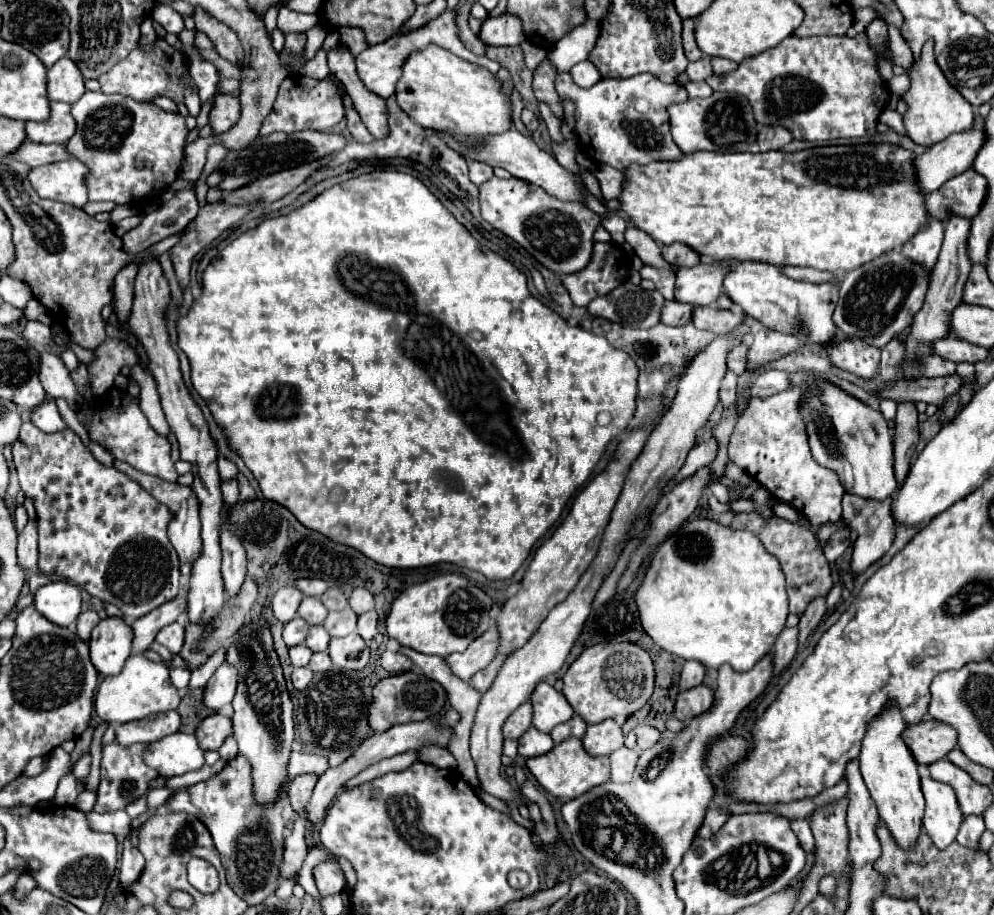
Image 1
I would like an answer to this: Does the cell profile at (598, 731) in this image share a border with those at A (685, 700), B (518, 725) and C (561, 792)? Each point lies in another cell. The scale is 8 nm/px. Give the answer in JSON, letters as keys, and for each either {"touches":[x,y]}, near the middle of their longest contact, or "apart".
{"A":"apart","B":"apart","C":{"touches":[589,753]}}

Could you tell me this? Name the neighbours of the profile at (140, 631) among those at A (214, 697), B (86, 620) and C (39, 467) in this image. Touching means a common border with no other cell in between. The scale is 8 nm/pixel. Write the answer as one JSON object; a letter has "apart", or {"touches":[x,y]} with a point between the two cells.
{"A":"apart","B":"apart","C":{"touches":[157,607]}}

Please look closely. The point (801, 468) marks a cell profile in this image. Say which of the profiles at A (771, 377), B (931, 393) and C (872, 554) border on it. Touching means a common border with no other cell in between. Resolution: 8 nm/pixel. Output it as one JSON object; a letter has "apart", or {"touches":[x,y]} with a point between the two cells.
{"A":{"touches":[773,393]},"B":"apart","C":{"touches":[841,506]}}

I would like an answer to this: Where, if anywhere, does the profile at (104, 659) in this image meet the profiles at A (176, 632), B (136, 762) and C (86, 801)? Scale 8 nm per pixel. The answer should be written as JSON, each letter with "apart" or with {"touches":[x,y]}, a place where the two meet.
{"A":"apart","B":"apart","C":"apart"}

